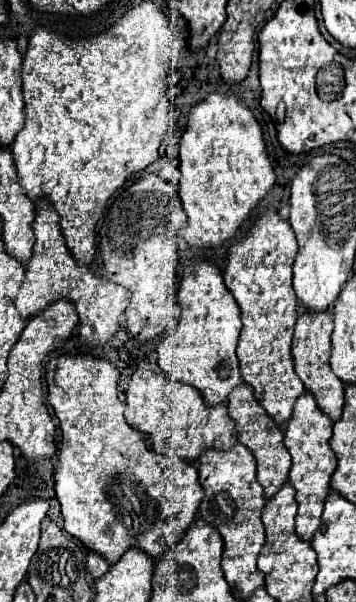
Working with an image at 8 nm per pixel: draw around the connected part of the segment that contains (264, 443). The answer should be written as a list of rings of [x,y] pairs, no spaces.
[[[241,382],[229,394],[227,410],[229,410],[231,420],[235,420],[235,432],[237,432],[239,442],[243,446],[247,446],[251,450],[251,454],[255,456],[255,460],[257,460],[257,480],[265,490],[265,498],[271,498],[285,484],[285,480],[289,476],[289,468],[291,468],[291,456],[289,456],[287,448],[283,444],[283,430],[279,426],[275,426],[275,422],[269,418],[269,414],[255,400],[253,388],[245,382]]]

